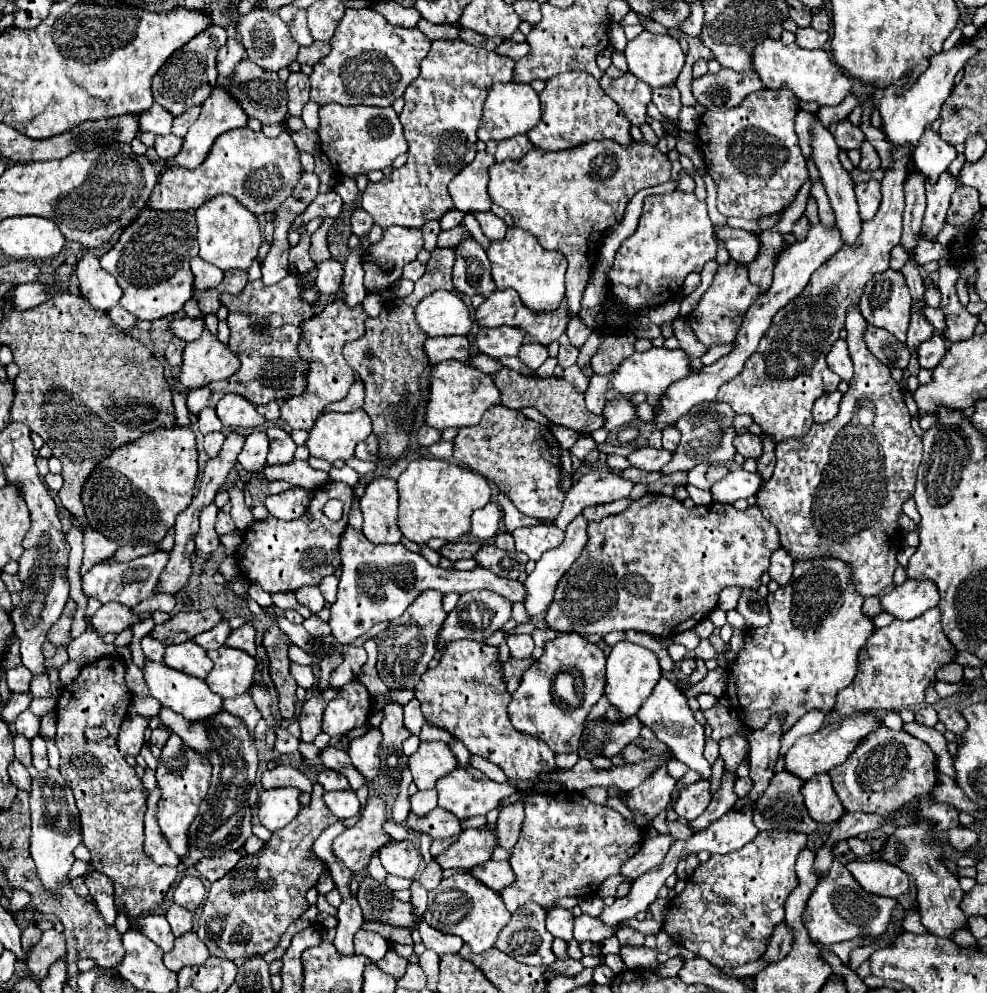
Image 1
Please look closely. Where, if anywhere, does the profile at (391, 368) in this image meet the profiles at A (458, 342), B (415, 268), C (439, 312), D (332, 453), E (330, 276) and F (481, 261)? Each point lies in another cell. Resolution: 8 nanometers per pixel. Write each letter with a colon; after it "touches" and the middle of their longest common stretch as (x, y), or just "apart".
A: touches (425, 353)
B: touches (423, 275)
C: touches (417, 305)
D: touches (369, 418)
E: apart
F: touches (452, 269)

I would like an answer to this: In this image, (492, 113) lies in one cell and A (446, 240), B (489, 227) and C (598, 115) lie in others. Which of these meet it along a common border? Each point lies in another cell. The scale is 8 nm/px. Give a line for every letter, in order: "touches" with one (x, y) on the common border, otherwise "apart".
A: apart
B: apart
C: touches (540, 114)

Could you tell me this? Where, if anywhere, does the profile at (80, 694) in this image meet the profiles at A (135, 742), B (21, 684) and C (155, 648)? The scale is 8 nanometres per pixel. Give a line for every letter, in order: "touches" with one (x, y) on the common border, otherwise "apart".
A: touches (117, 735)
B: apart
C: apart

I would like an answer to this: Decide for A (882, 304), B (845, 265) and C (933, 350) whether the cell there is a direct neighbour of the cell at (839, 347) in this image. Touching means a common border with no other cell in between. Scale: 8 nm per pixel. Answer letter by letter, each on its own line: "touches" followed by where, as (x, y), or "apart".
A: apart
B: touches (828, 364)
C: apart

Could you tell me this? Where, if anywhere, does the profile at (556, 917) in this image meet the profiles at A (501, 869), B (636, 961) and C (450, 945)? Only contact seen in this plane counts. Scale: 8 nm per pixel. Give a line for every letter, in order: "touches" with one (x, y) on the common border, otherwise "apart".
A: apart
B: apart
C: apart

